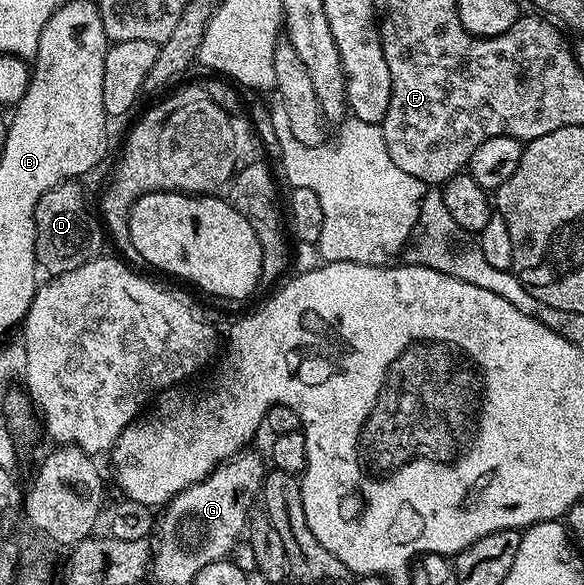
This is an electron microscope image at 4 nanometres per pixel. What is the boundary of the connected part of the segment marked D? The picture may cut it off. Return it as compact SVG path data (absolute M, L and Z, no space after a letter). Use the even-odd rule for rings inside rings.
M64 182L45 190L35 207L35 258L40 269L51 276L60 276L69 270L77 270L85 262L94 260L100 255L99 248L105 244L105 232L100 221L87 209L87 200L83 197L83 188L79 182Z

